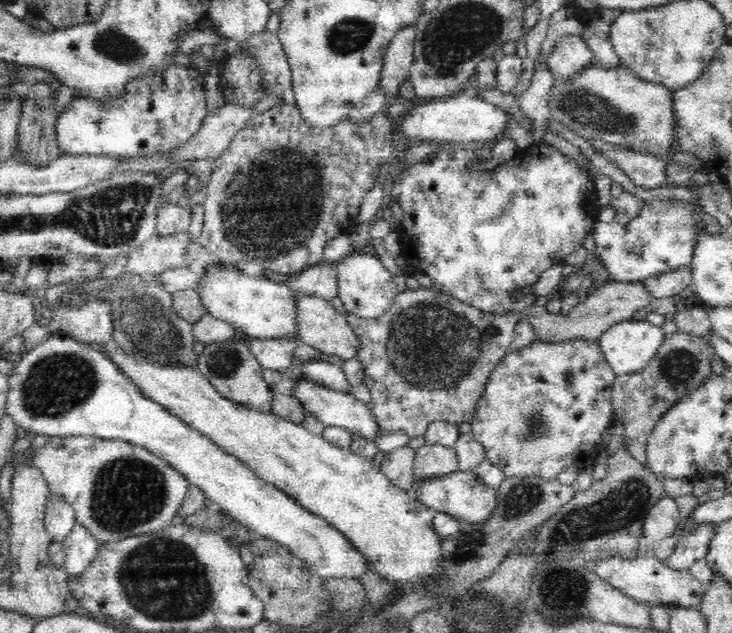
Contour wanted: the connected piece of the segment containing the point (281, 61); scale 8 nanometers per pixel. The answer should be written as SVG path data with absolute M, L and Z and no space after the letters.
M270 32L257 33L245 42L250 43L252 51L256 52L260 66L263 66L266 76L263 78L264 93L267 85L267 94L272 94L284 100L286 105L295 104L292 84L292 67L288 63L286 51L278 34Z

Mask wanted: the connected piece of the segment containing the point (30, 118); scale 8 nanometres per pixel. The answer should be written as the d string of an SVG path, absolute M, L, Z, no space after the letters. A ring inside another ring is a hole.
M38 82L38 84L24 90L23 118L20 126L20 138L22 149L27 151L27 156L31 157L31 162L36 166L44 166L51 160L58 158L62 152L60 150L59 134L56 133L56 126L61 113L55 107L56 89L52 90L48 82Z

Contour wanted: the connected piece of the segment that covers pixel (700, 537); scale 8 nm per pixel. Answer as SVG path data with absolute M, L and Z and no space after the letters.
M702 523L694 534L679 538L674 553L666 559L666 564L674 568L688 568L696 560L708 556L712 540L716 536L716 523Z

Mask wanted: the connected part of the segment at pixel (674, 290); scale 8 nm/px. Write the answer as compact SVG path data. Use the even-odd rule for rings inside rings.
M680 267L676 271L645 279L643 284L651 299L680 295L685 288L692 288L692 269Z

